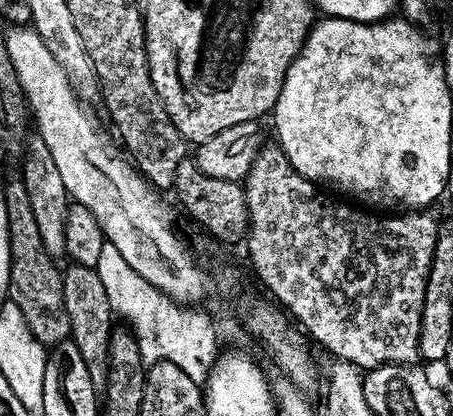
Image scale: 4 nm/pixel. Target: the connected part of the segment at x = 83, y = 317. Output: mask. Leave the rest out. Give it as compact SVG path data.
M69 264L63 270L62 276L62 299L66 303L66 315L70 319L72 328L70 339L82 351L82 360L86 362L86 371L90 371L90 379L94 383L96 390L105 388L108 379L108 360L110 359L110 341L114 330L114 314L110 307L110 299L106 296L106 286L102 284L102 279L98 279L95 269L82 267L81 265Z

